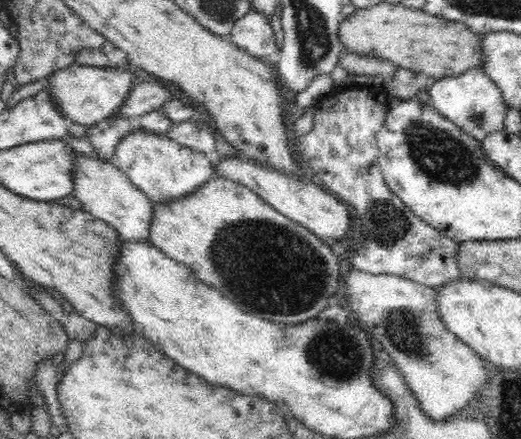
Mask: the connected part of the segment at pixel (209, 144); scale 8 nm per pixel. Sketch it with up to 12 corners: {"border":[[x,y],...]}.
{"border":[[173,123],[166,135],[196,152],[214,154],[216,139],[206,124]]}

